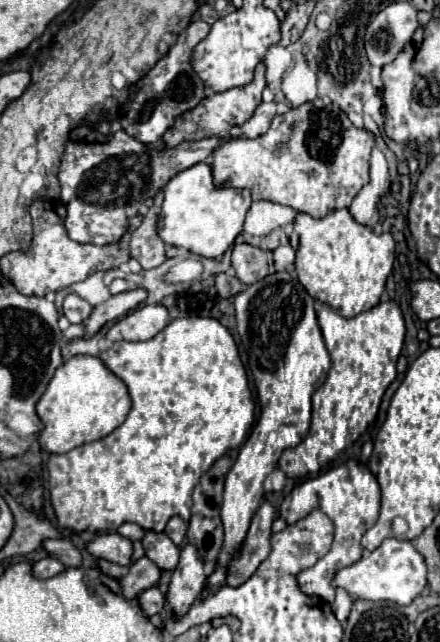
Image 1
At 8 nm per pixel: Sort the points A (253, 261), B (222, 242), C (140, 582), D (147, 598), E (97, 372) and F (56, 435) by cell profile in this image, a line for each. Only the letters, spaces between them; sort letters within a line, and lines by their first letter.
A
B
C
D
E F

